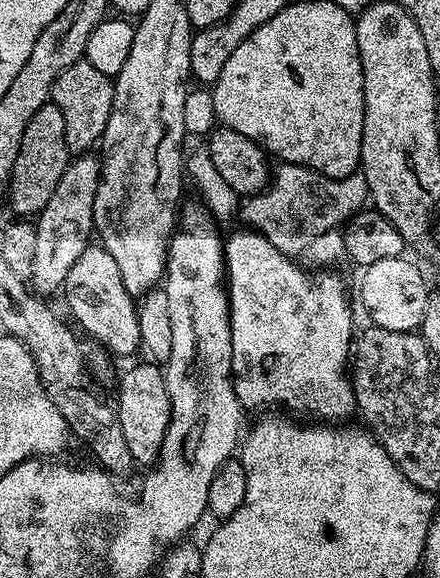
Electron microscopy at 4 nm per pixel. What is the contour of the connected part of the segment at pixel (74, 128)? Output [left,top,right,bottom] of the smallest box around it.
[50,57,113,156]

